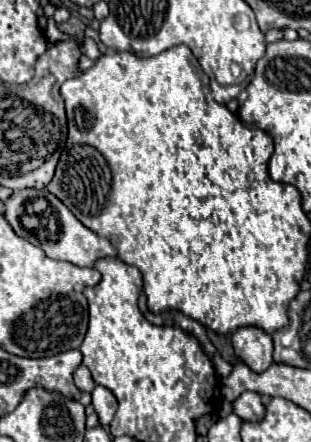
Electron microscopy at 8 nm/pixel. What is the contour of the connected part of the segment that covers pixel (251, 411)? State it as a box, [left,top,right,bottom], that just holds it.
[233,391,265,423]

